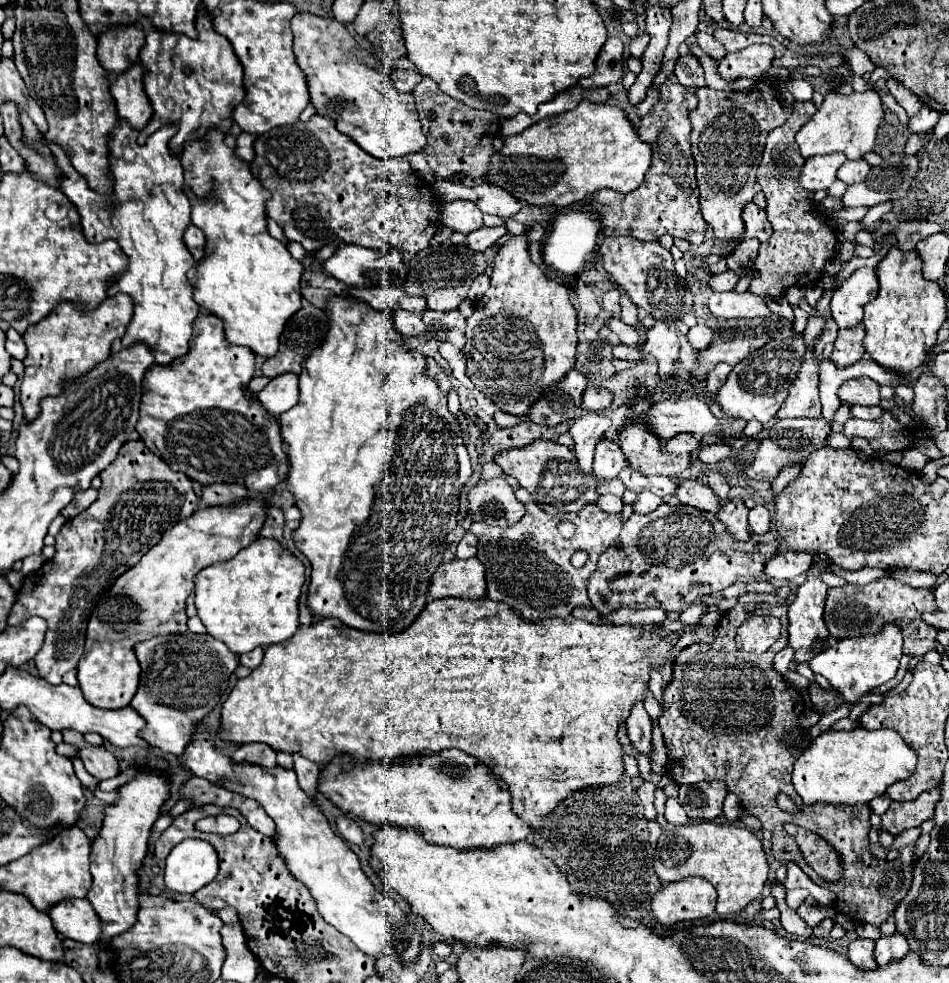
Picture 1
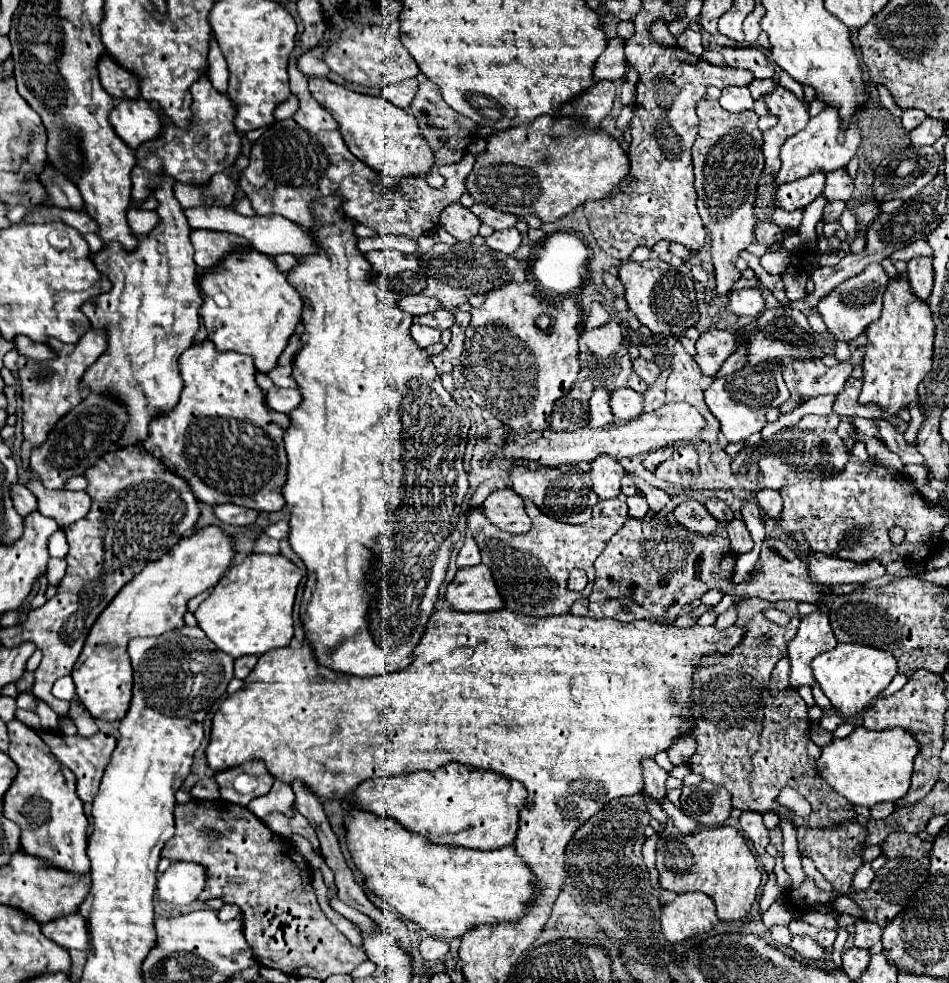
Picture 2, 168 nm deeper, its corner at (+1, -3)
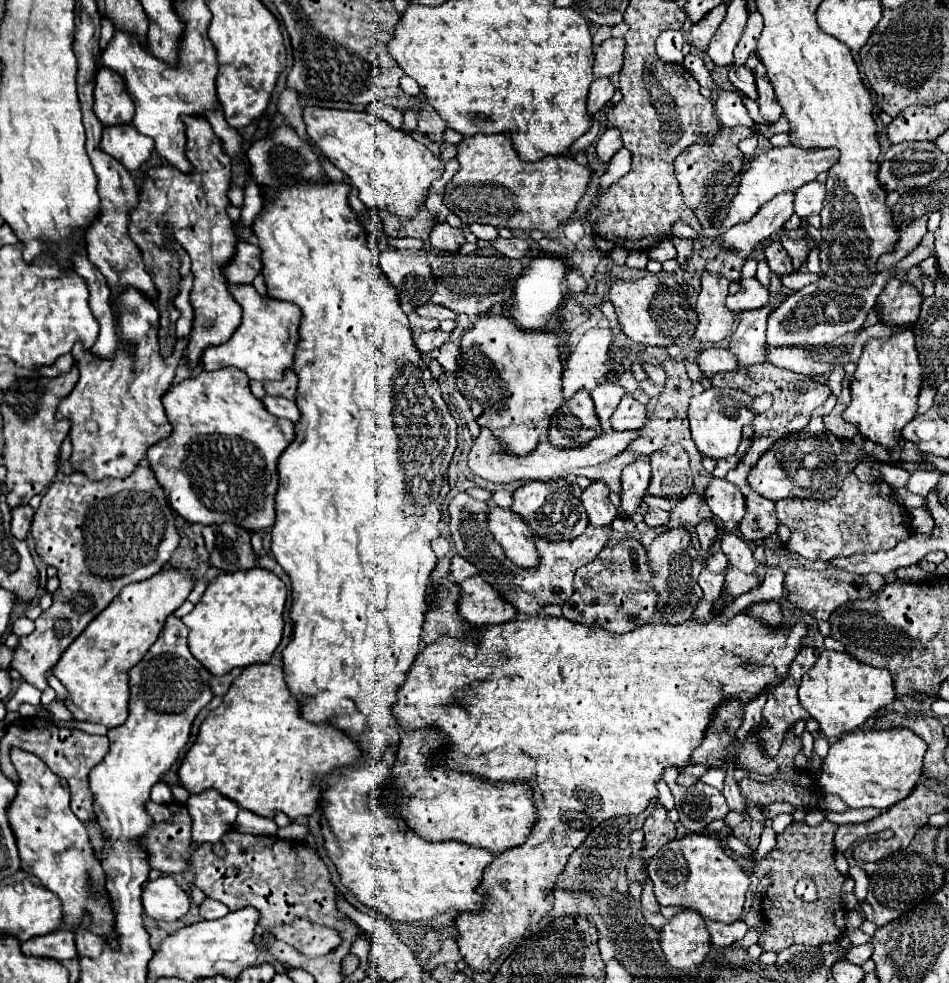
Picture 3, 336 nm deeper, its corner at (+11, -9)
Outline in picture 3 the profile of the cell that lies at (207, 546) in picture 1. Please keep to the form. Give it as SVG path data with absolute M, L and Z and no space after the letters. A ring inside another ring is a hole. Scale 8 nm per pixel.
M170 568L164 574L162 572L154 574L152 578L144 580L144 582L136 582L136 586L124 586L124 590L120 590L120 594L116 596L116 602L112 602L112 606L104 608L102 614L96 616L84 628L84 634L80 634L80 638L76 638L76 642L72 642L72 646L68 646L68 650L64 650L60 662L52 668L52 674L66 688L64 704L76 720L104 724L108 728L116 728L126 722L128 700L130 700L128 670L144 658L148 648L156 642L156 638L164 626L164 620L188 598L192 586L194 586L192 576L186 574L184 570L176 570L176 568Z

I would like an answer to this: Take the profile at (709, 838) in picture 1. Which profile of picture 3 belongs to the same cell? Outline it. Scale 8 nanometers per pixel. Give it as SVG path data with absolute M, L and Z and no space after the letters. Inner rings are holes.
M700 832L668 842L654 854L648 864L648 874L654 882L654 894L660 906L682 906L724 924L742 918L750 878L712 834Z

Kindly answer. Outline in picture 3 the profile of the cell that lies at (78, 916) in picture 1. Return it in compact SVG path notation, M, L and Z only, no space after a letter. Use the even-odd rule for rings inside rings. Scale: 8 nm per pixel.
M60 928L54 930L46 936L36 936L30 938L28 942L22 944L22 952L26 956L38 956L38 958L52 958L52 960L70 960L76 956L76 944L74 944L74 934Z

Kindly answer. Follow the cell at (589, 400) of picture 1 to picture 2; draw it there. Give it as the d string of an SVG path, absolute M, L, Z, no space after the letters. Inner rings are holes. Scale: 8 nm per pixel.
M618 388L610 392L610 408L616 420L634 420L642 414L642 394L632 388Z

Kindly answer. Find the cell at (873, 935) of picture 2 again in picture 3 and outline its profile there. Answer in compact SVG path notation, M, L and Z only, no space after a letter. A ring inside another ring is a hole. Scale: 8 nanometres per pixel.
M862 944L862 946L852 946L846 954L846 960L862 966L870 956L872 956L872 944Z

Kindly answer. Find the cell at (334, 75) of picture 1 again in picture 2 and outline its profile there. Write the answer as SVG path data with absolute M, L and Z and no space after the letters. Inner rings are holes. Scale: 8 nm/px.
M308 78L308 86L316 102L338 122L348 150L366 166L378 170L381 178L378 184L382 184L382 188L394 188L402 176L424 176L430 172L434 154L420 134L418 122L412 114L378 96L352 92L328 78Z

